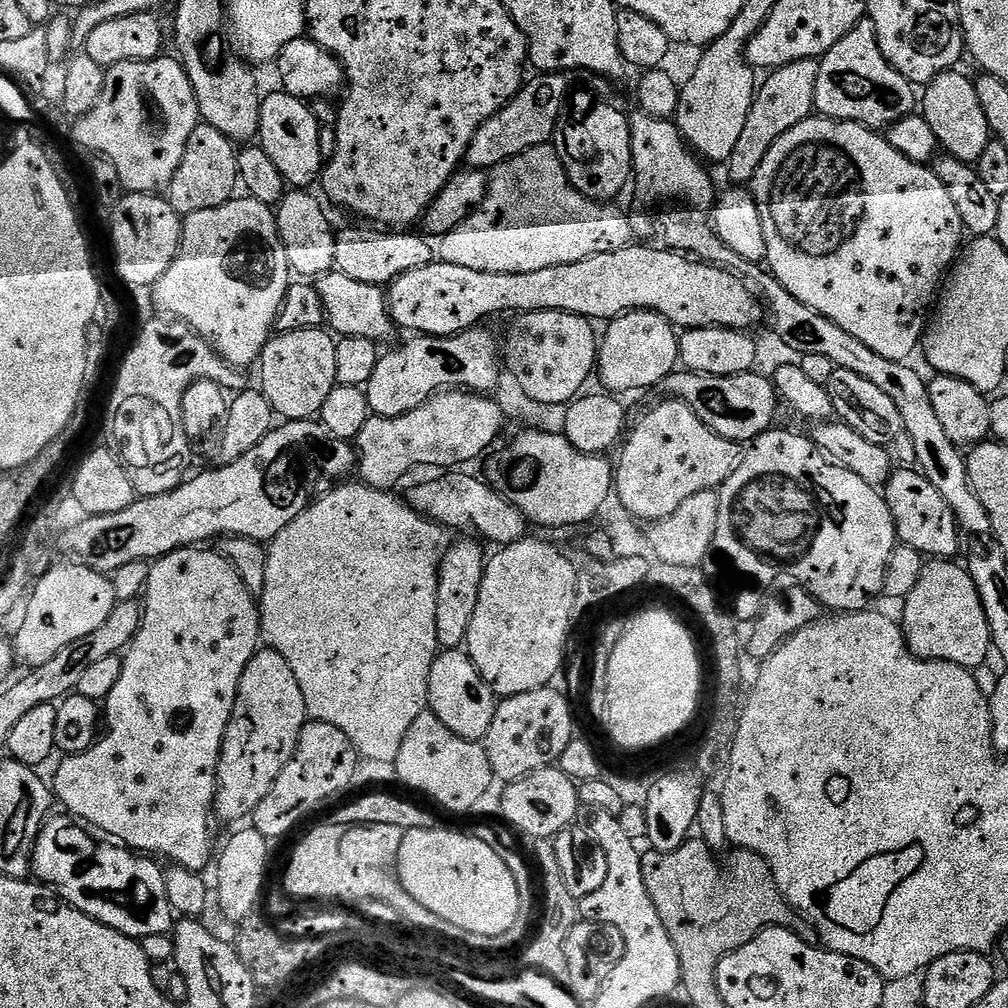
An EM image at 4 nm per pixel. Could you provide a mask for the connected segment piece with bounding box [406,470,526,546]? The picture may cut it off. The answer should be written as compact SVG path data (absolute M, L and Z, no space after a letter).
M452 470L440 474L437 480L424 480L416 484L406 495L406 503L425 520L433 520L445 529L473 528L481 541L503 546L525 539L526 519L491 483L483 484L476 476L467 476L467 471Z

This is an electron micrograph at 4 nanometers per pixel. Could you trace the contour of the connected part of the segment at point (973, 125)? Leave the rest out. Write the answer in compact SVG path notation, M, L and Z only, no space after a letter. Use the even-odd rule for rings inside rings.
M960 70L944 72L942 75L936 76L932 79L931 84L923 89L922 114L926 118L926 122L930 122L930 130L934 130L940 148L947 155L970 165L975 165L976 160L982 158L982 150L986 150L986 146L990 143L990 129L986 122L986 114L982 114L982 106L978 106L975 83L971 79L967 80Z

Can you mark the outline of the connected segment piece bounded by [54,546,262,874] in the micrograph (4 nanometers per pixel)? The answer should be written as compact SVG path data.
M204 546L180 548L176 552L160 557L152 564L148 587L144 589L142 597L140 629L123 653L124 669L122 674L118 676L118 686L114 686L114 690L110 690L107 700L102 704L102 712L106 720L108 716L108 733L93 748L88 748L85 752L78 753L79 751L77 751L75 754L65 755L64 761L56 768L56 784L54 783L55 799L59 803L61 800L69 808L67 811L77 821L83 822L93 829L101 828L108 835L105 837L111 838L137 853L151 854L156 858L165 856L168 862L173 865L180 865L189 872L199 874L204 872L203 868L207 866L208 859L210 859L210 864L214 856L214 848L212 852L212 820L214 821L218 762L222 754L226 726L230 722L236 699L240 693L242 674L246 674L246 666L250 666L254 654L262 644L260 610L254 599L254 594L242 582L242 578L234 570L234 566L230 566L226 562L226 558L220 556L219 551L207 552L206 549L207 547Z

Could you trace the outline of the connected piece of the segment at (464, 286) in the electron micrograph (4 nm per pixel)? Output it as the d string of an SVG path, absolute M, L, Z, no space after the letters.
M633 242L625 246L622 250L610 250L606 254L594 254L590 258L582 258L582 262L570 262L566 266L549 266L547 270L534 270L530 274L486 274L478 270L466 270L466 266L454 266L443 262L433 262L422 266L418 270L410 270L410 274L402 274L393 280L386 288L386 307L388 315L392 317L392 323L397 329L405 328L408 334L419 334L422 336L457 336L460 332L465 332L471 328L483 325L487 316L500 316L503 312L511 314L523 314L525 312L541 312L542 310L558 310L566 314L578 314L585 316L587 320L593 322L607 322L617 320L619 316L625 316L628 312L646 310L647 312L657 312L662 318L669 320L673 328L677 330L687 330L689 328L732 328L736 332L752 330L756 323L762 320L762 305L750 289L743 284L732 272L727 272L725 268L715 268L712 264L705 264L695 258L689 258L679 252L669 250L667 247L651 248L648 244Z

